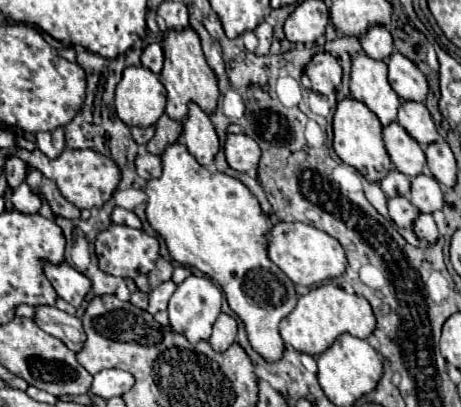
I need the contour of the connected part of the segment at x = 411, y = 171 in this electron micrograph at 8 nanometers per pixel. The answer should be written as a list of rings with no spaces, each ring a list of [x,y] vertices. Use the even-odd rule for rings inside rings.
[[[391,123],[383,129],[383,143],[397,171],[407,177],[417,177],[423,173],[425,153],[419,143],[413,143],[413,139],[405,135],[405,129],[399,123]]]

